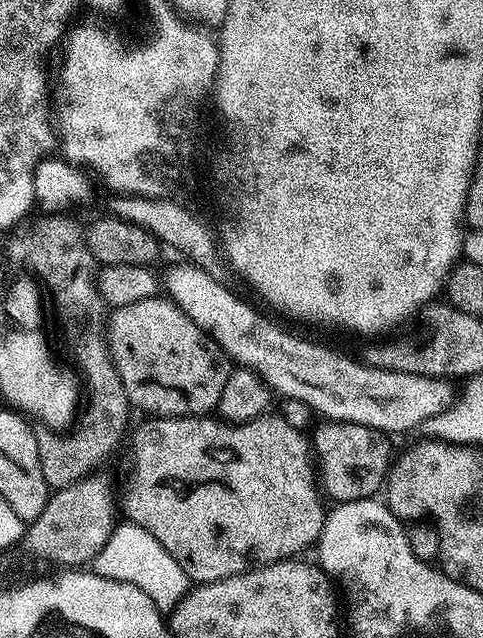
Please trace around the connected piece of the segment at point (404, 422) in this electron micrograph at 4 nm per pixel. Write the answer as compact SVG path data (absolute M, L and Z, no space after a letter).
M180 260L177 266L168 266L162 270L162 290L171 301L176 303L176 306L182 311L186 312L186 316L190 316L190 320L194 320L200 328L202 328L214 341L216 341L223 349L224 353L228 355L229 359L237 367L245 370L252 370L256 375L268 385L268 389L272 391L273 395L280 398L293 398L294 400L302 400L302 404L306 404L312 411L314 411L321 419L329 422L353 422L354 424L362 424L369 426L375 430L379 430L385 436L393 436L392 434L404 434L407 430L423 427L426 420L430 420L434 416L442 413L446 407L452 405L454 401L454 390L452 394L453 383L447 378L429 378L426 375L407 374L402 371L384 370L382 367L374 367L365 364L363 361L355 362L352 358L347 358L344 354L339 354L336 350L331 350L328 346L323 346L320 342L311 342L308 338L299 338L296 334L291 334L288 330L283 330L276 322L271 322L266 315L260 310L255 310L248 302L243 302L238 295L232 290L227 290L225 283L214 276L208 275L202 268L195 266L192 262L187 260Z

